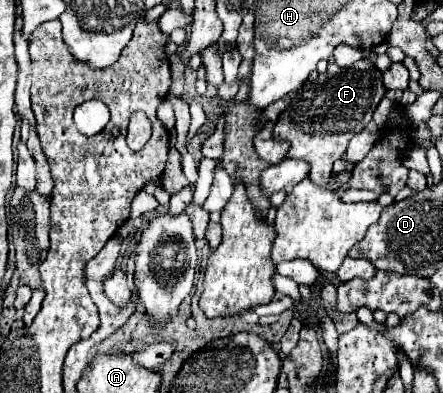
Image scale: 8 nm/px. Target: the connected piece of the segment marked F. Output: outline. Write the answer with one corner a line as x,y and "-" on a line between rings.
361,58
349,68
339,68
335,62
331,62
325,74
319,74
317,80
305,82
301,90
297,90
297,94
291,98
291,106
287,106
277,120
273,136
291,144
289,158
301,158
311,164
309,178
315,184
327,184
333,162
343,158
349,140
371,122
373,110
383,96
383,74
377,70
373,60

